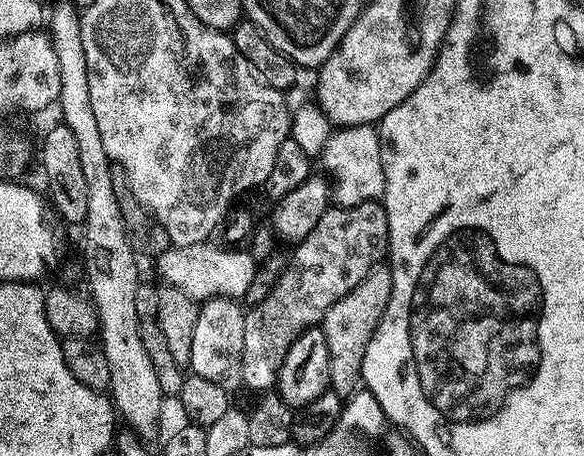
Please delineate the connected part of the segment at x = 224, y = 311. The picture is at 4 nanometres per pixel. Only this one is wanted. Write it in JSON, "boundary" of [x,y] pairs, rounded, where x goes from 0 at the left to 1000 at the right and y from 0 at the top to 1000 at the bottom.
{"boundary":[[[358,656],[342,671],[337,713],[330,713],[330,774],[325,820],[351,827],[365,844],[378,844],[390,862],[416,849],[413,783],[420,765],[420,682],[401,656]]]}

